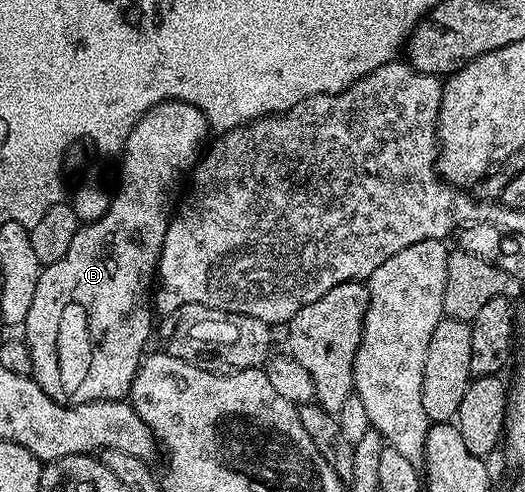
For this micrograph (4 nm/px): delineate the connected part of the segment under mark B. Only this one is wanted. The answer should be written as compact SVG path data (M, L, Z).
M163 101L149 109L147 113L143 113L138 119L138 123L130 131L130 135L124 144L122 156L119 158L119 160L121 159L120 190L117 188L113 192L112 202L106 211L106 215L102 215L102 219L97 221L81 224L74 235L74 240L70 243L70 251L66 251L66 255L62 255L62 259L58 259L58 263L50 263L41 268L37 287L34 288L34 297L31 300L29 314L26 315L26 319L22 324L22 331L24 331L22 339L27 343L30 351L32 377L38 383L38 387L42 387L42 391L46 391L46 395L50 395L50 399L54 399L63 405L81 405L91 401L119 401L131 394L132 380L136 378L136 373L140 370L140 362L146 353L144 344L147 343L148 336L151 333L153 336L154 333L154 321L152 325L154 309L150 304L150 298L154 293L154 278L157 276L160 264L160 248L164 245L166 239L170 214L178 205L176 181L182 180L183 177L185 180L196 168L196 163L200 160L202 150L206 145L204 136L207 133L210 133L210 126L204 112L185 101Z

